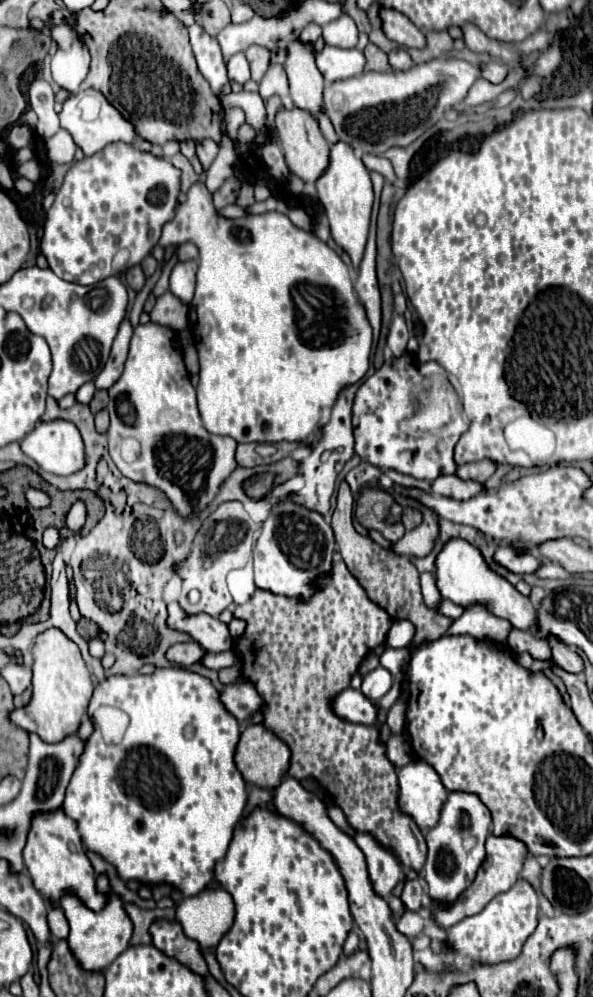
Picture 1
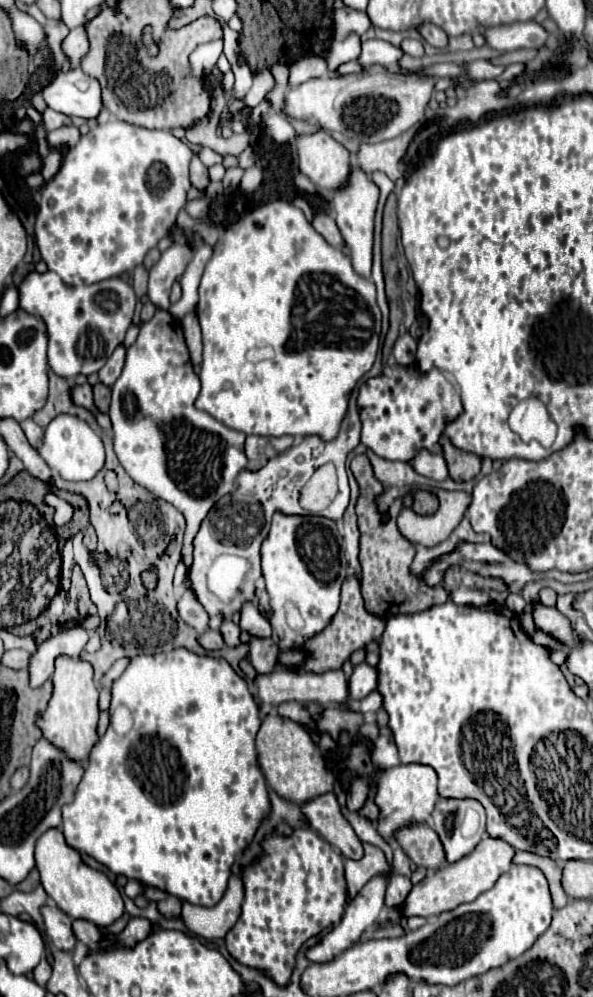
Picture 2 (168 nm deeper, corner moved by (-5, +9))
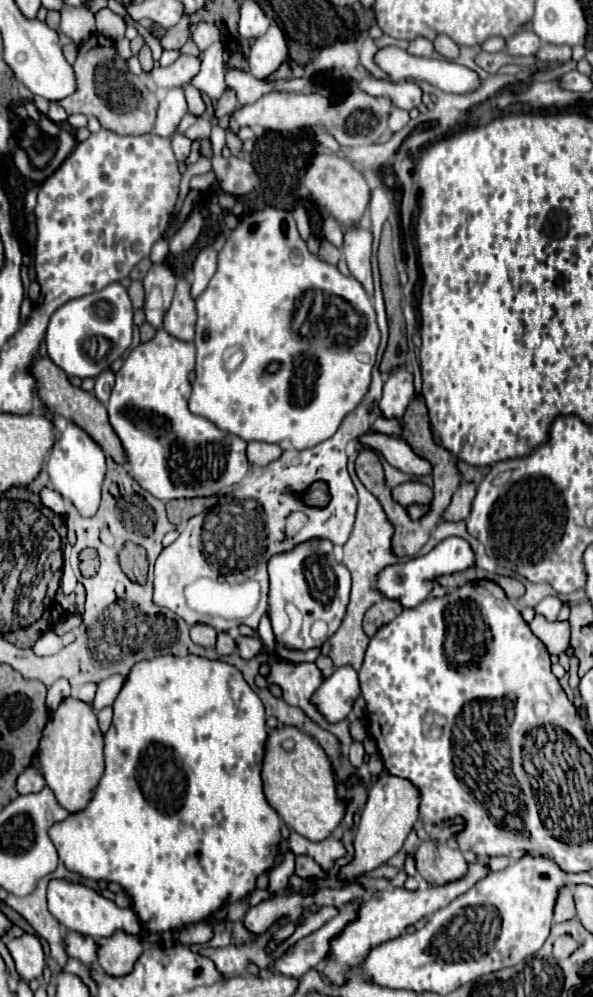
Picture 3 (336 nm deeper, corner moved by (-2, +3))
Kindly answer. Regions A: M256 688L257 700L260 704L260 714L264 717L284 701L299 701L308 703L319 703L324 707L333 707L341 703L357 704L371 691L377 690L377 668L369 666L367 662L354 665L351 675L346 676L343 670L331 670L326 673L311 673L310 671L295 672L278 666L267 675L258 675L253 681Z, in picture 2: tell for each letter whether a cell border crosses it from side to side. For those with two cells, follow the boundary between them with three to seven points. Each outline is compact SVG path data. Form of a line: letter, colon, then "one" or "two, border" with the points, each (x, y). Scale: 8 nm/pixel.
A: two, border (348, 676), (348, 696), (353, 703)

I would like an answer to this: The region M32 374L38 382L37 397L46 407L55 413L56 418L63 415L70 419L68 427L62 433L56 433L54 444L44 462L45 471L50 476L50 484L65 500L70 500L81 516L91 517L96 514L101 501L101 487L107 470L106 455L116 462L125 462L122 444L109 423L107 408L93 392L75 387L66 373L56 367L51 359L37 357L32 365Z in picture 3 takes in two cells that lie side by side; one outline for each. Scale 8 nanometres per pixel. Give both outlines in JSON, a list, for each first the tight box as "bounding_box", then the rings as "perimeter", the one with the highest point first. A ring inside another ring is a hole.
[{"bounding_box":[32,356,125,462],"perimeter":[[[47,356],[45,358],[37,357],[36,362],[32,365],[32,374],[36,377],[39,385],[37,397],[46,404],[50,411],[55,413],[56,418],[63,415],[65,417],[64,421],[70,419],[69,422],[73,422],[81,429],[84,429],[102,447],[106,455],[110,455],[116,462],[125,462],[122,444],[120,444],[120,440],[112,430],[109,417],[106,415],[107,408],[104,409],[105,405],[94,396],[93,392],[75,387],[70,383],[71,381],[69,381],[66,373],[56,367]]]},{"bounding_box":[44,422,107,516],"perimeter":[[[66,422],[66,429],[56,433],[54,444],[44,462],[45,471],[50,476],[50,484],[65,500],[70,500],[81,516],[96,514],[101,501],[101,487],[107,470],[106,454],[102,447],[73,422]]]}]

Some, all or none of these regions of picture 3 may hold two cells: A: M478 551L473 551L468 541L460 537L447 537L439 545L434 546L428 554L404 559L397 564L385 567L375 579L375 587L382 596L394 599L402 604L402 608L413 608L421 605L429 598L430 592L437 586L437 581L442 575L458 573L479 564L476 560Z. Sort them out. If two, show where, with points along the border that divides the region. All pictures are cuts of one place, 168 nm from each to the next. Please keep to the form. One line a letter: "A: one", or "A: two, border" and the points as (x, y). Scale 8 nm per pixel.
A: one

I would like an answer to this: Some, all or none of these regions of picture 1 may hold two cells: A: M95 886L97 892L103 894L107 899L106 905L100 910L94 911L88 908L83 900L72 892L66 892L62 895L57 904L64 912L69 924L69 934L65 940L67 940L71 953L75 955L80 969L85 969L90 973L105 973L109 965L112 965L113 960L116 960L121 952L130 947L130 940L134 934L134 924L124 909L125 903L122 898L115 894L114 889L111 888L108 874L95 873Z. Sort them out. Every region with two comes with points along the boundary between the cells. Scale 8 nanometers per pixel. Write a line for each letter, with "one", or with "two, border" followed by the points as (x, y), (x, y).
A: one

